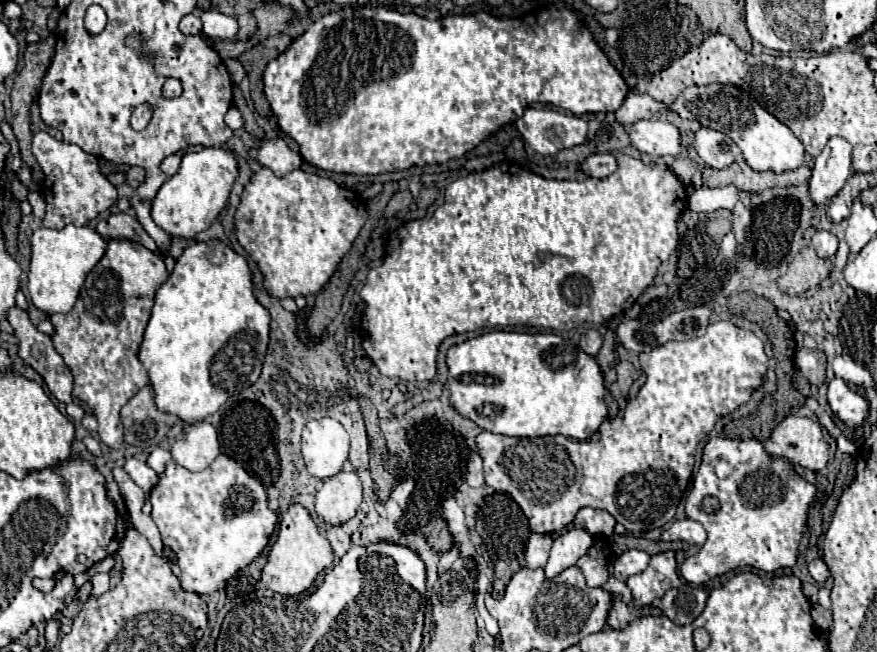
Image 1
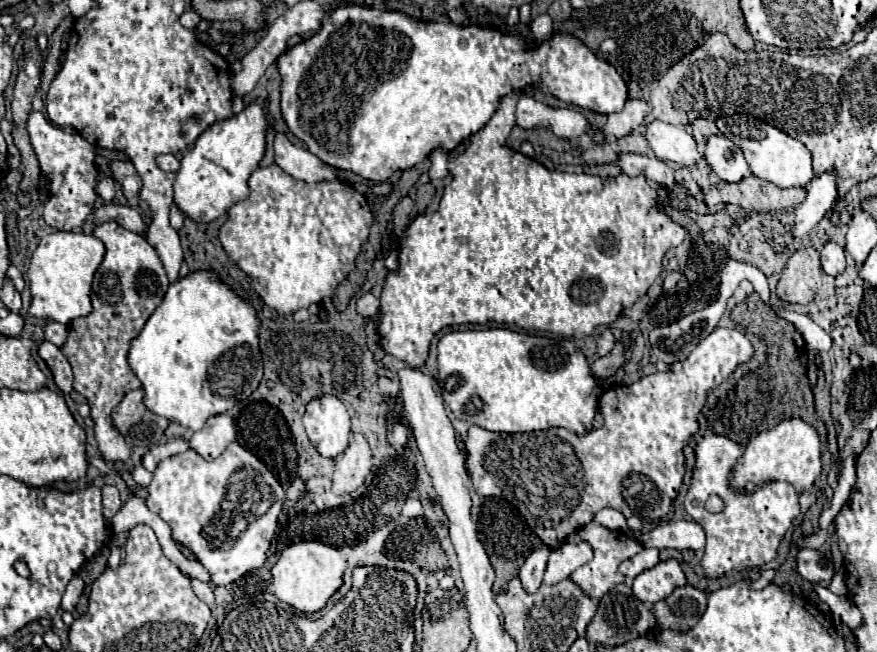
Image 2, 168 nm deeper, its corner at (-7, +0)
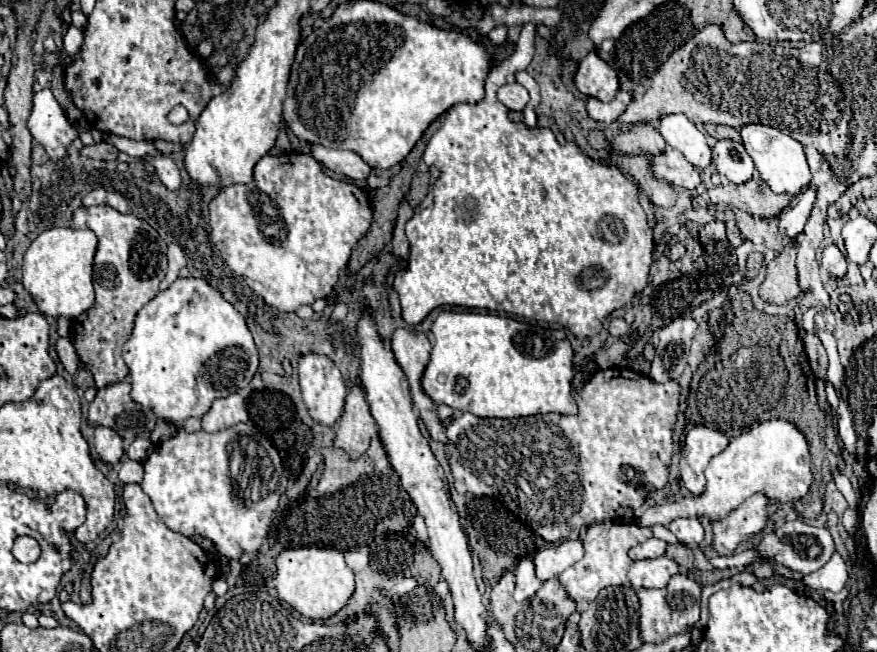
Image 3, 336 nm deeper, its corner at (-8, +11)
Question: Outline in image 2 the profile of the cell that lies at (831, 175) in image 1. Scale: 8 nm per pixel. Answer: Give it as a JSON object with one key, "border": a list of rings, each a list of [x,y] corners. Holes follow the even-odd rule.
{"border":[[[823,172],[807,186],[807,198],[795,208],[795,236],[805,236],[823,220],[837,202],[837,172]]]}

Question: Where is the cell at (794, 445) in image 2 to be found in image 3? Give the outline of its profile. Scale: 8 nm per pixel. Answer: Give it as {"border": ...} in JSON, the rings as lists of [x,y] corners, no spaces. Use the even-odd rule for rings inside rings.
{"border":[[[772,419],[732,439],[722,453],[710,459],[706,467],[706,489],[700,495],[680,497],[670,503],[652,505],[636,517],[636,523],[640,527],[650,527],[656,523],[668,525],[676,517],[706,517],[710,521],[720,521],[730,511],[738,509],[754,493],[762,493],[770,501],[786,505],[804,497],[810,483],[812,473],[806,437],[796,429],[794,423]]]}

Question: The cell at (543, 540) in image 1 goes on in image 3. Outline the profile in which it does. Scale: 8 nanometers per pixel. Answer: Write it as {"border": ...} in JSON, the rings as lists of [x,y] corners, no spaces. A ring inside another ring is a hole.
{"border":[[[522,559],[518,569],[514,571],[514,575],[516,575],[516,591],[514,591],[516,601],[524,601],[524,599],[532,597],[542,587],[542,583],[534,575],[532,559]]]}

